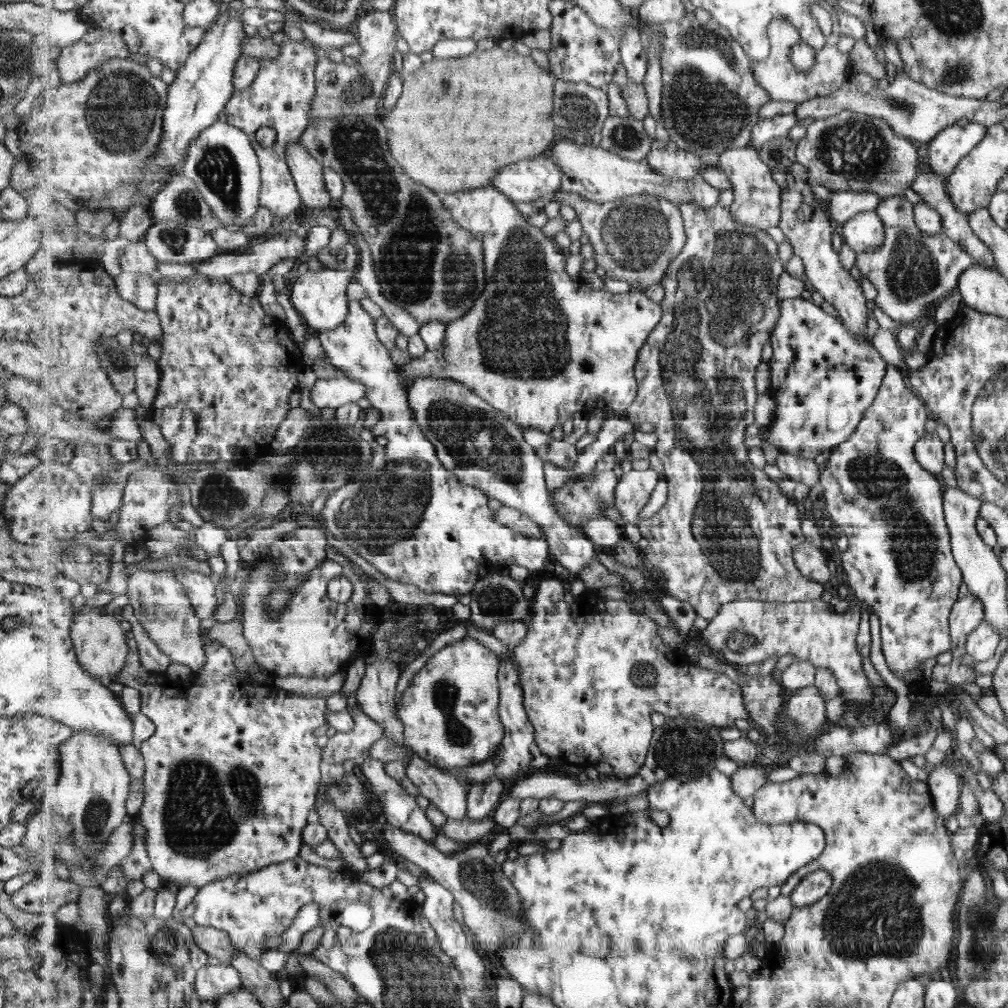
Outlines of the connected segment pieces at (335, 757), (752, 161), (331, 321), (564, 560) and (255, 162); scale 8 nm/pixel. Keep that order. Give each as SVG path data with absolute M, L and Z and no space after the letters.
M356 702L350 714L355 727L339 738L331 738L329 746L325 748L325 756L331 756L329 762L351 760L359 762L367 752L386 736L385 728L368 716L359 703Z
M751 146L728 150L720 154L718 159L727 176L733 181L734 202L731 213L734 214L736 222L765 231L771 227L779 227L782 220L783 189L773 180L771 167L761 160L758 149Z
M322 268L318 272L307 271L303 276L299 276L292 285L291 302L315 332L335 330L346 322L350 314L347 288L355 276L355 270L341 271Z
M421 376L409 388L409 404L415 412L422 431L438 449L439 460L458 476L465 485L475 486L504 506L515 507L525 516L533 517L545 533L549 554L569 572L575 573L569 592L577 599L586 591L578 577L599 551L599 547L585 532L569 524L551 502L546 486L544 462L525 440L519 424L511 422L501 410L485 402L481 396L459 384L443 378Z
M221 120L191 143L187 160L179 171L197 184L204 200L223 225L247 228L260 207L262 178L258 154L244 130Z

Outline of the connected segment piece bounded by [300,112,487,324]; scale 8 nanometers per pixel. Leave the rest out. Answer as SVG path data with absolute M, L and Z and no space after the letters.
M353 112L353 114L339 115L337 117L315 119L315 121L310 122L300 140L301 145L303 145L313 157L317 158L324 167L335 168L346 182L346 192L343 194L343 197L340 198L341 207L350 209L355 224L357 224L360 232L363 234L364 240L368 243L374 259L374 270L377 281L379 285L381 285L381 288L383 288L383 294L385 294L391 302L399 304L401 308L405 308L407 312L411 312L421 324L430 323L432 320L449 323L462 319L463 316L467 315L467 312L474 307L479 296L485 292L485 287L487 286L486 257L483 252L483 242L478 240L469 230L466 230L454 220L451 212L444 205L442 196L424 184L419 184L409 173L405 172L405 169L401 167L399 161L394 157L394 153L391 152L389 129L387 129L381 115Z

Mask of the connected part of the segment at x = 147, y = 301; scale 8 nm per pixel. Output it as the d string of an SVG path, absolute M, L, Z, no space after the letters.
M122 272L116 278L119 294L143 310L157 310L158 286L147 273Z

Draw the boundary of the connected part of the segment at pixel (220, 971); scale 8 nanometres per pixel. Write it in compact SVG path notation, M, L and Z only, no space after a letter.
M231 964L206 965L197 972L197 1000L215 1002L221 995L236 993L243 989L240 972Z

